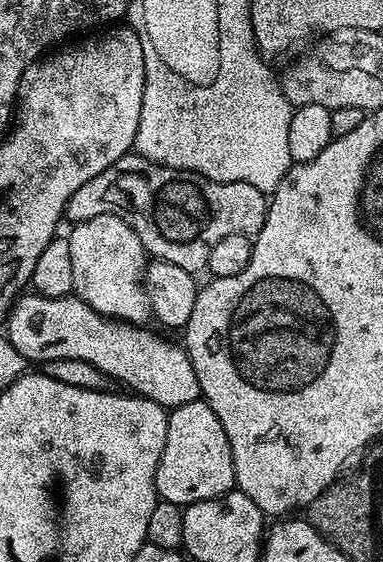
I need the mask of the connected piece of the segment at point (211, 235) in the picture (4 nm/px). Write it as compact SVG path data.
M130 151L114 165L107 167L107 171L99 171L95 179L87 179L87 183L83 183L83 187L71 195L64 216L76 223L95 219L95 215L115 215L123 219L123 223L127 223L135 235L139 235L150 258L175 263L175 267L183 267L183 271L197 275L205 269L207 255L211 255L211 247L215 247L219 239L227 235L255 235L259 232L265 222L266 208L266 194L251 187L251 183L219 183L198 173L156 165L140 153Z

